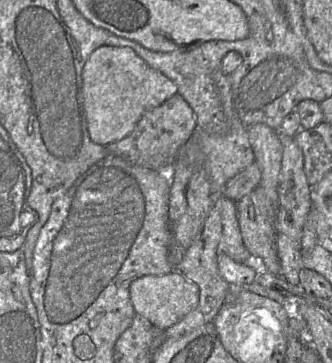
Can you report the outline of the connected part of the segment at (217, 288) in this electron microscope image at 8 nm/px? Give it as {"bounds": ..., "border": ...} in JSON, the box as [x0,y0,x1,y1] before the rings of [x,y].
{"bounds":[162,197,231,342],"border":[[[221,197],[214,198],[207,219],[194,243],[185,251],[182,261],[175,266],[187,279],[199,287],[199,302],[197,306],[186,314],[177,323],[162,331],[163,342],[174,339],[186,332],[213,322],[216,314],[225,303],[225,297],[231,288],[219,273],[217,265],[218,244],[222,234],[221,213],[218,201]]]}

